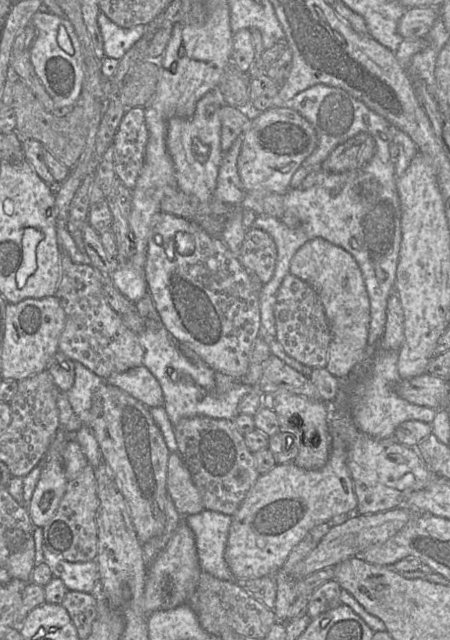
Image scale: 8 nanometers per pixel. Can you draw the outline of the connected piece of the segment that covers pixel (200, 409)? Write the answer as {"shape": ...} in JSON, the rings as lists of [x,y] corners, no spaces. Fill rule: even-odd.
{"shape":[[[145,319],[146,328],[138,335],[143,349],[142,365],[145,366],[159,382],[165,409],[173,425],[182,418],[206,416],[216,419],[234,420],[240,400],[257,387],[237,382],[225,393],[218,393],[215,388],[215,371],[204,362],[193,362],[180,350],[178,342],[173,339],[158,319]]]}

